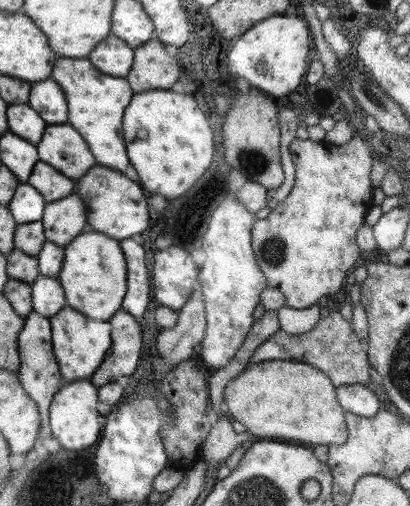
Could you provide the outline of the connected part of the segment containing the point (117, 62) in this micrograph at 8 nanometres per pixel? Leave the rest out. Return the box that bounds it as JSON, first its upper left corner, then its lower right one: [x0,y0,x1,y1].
[86,35,134,77]

